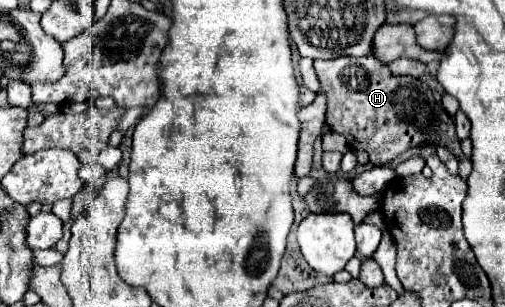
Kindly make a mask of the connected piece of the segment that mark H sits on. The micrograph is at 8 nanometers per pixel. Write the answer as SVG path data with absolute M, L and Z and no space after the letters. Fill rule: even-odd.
M337 57L315 61L315 71L321 89L329 93L329 129L343 135L351 149L365 149L371 165L383 167L409 149L439 145L459 159L458 173L467 180L472 162L461 153L455 123L433 99L427 83L415 77L395 77L389 73L387 65L377 63L373 57Z

